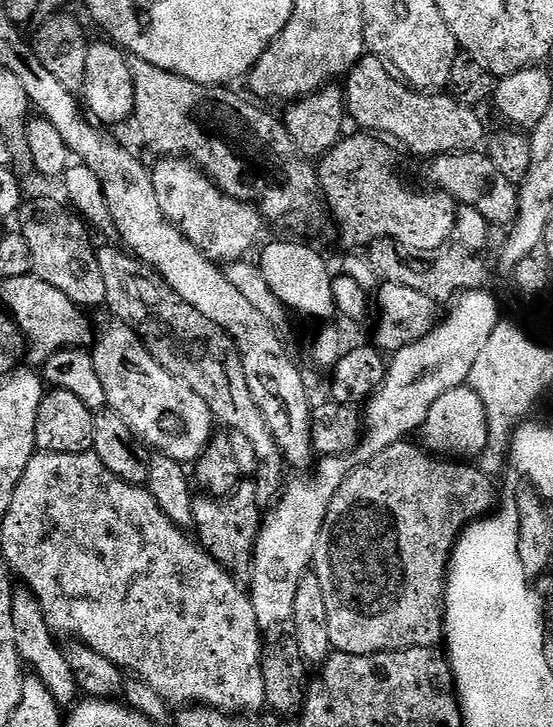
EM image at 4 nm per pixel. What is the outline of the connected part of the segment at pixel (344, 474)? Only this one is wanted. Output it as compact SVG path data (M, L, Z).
M348 456L323 457L315 465L311 473L313 476L309 480L289 479L280 501L263 517L250 573L250 595L261 633L276 632L283 624L288 626L293 623L292 615L299 583L313 567L318 538L322 534L330 502L334 502L334 496L354 471L354 464L350 461Z

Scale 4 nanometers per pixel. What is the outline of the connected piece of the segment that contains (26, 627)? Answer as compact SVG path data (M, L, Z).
M23 586L17 587L12 593L12 613L14 614L14 638L18 642L18 654L21 661L25 665L32 667L31 671L46 686L46 690L50 690L50 694L54 694L61 706L72 706L77 703L78 697L81 695L78 682L74 678L74 670L70 670L70 662L63 647L59 648L57 637L50 630L50 626L46 622L46 614L42 614L42 606L38 602L38 598L29 588Z

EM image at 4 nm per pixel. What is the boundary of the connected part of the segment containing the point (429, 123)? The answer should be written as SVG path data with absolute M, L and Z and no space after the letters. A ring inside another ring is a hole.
M371 54L364 55L352 67L343 90L347 115L351 123L353 120L360 127L357 129L391 138L397 145L405 144L410 151L417 152L423 158L471 152L485 143L486 132L484 136L479 111L459 104L451 94L429 94L409 86L393 75L384 61Z

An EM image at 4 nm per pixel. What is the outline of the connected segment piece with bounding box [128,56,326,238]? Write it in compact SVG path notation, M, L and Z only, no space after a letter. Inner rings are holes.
M132 56L128 65L134 78L134 125L150 151L157 152L155 155L160 158L178 156L192 161L230 198L255 206L269 225L277 224L280 228L298 231L302 238L307 234L307 228L312 232L319 230L316 222L323 220L326 205L317 169L313 165L311 168L308 165L311 163L296 151L296 145L288 136L279 115L271 116L264 109L267 107L251 99L243 100L228 86L191 84L186 78L158 66L150 66L150 62L137 56Z

